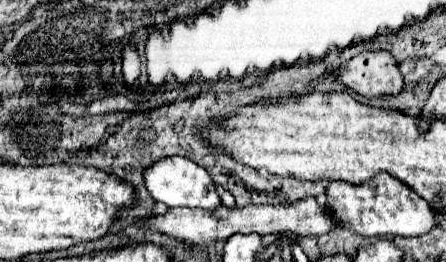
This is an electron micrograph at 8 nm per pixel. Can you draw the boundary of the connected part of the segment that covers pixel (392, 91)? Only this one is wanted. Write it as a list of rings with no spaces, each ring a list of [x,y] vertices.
[[[364,51],[352,57],[338,67],[336,81],[368,97],[398,95],[404,85],[398,63],[388,51]]]

